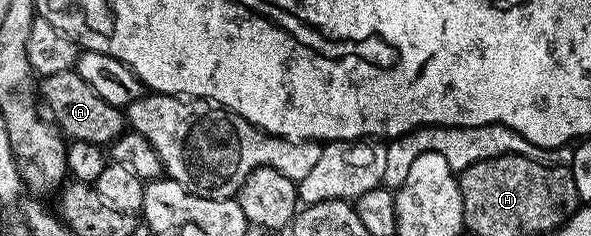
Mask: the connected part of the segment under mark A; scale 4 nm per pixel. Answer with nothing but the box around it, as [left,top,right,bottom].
[38,69,125,147]

